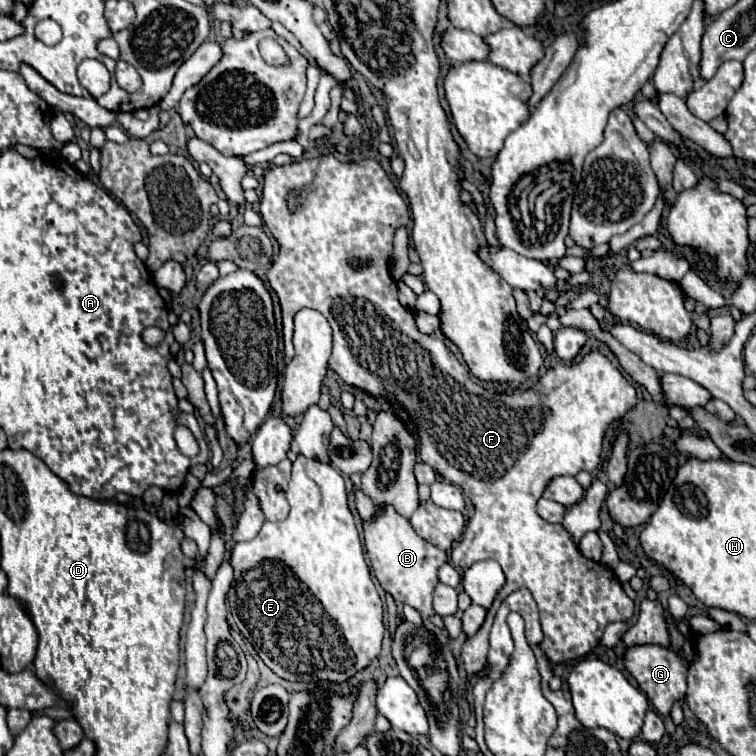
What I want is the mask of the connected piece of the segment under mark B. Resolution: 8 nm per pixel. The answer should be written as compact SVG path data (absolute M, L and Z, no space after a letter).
M377 508L375 514L363 522L363 538L373 572L381 588L391 594L397 602L413 606L423 618L431 616L435 610L431 606L433 588L437 586L437 568L447 562L447 552L421 540L405 516L397 516L393 508Z

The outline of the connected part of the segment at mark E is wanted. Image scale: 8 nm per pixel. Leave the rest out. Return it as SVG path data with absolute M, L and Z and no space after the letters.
M297 456L297 460L293 462L293 476L289 482L289 490L287 490L287 500L291 502L291 512L283 522L265 522L261 532L249 540L249 542L237 542L231 548L231 566L235 572L233 584L227 592L227 602L229 602L229 610L231 616L237 624L237 628L241 630L241 634L253 644L255 652L259 654L259 658L283 680L289 682L299 682L299 680L321 680L321 682L333 682L333 684L343 684L349 678L353 678L357 672L365 670L381 652L381 640L383 640L383 606L381 606L381 598L375 590L375 584L371 580L371 572L369 566L365 564L363 558L363 550L361 550L361 542L359 542L359 532L355 528L355 520L347 508L347 492L345 492L345 482L341 478L341 474L331 466L331 464L323 464L317 460L309 460L305 456Z

